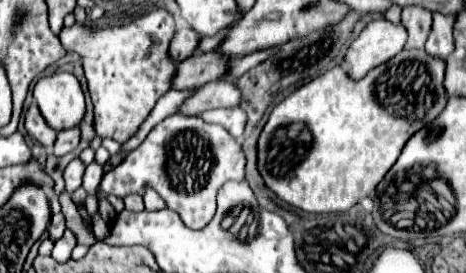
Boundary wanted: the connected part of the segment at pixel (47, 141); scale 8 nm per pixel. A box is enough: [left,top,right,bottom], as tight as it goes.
[25,104,57,148]

